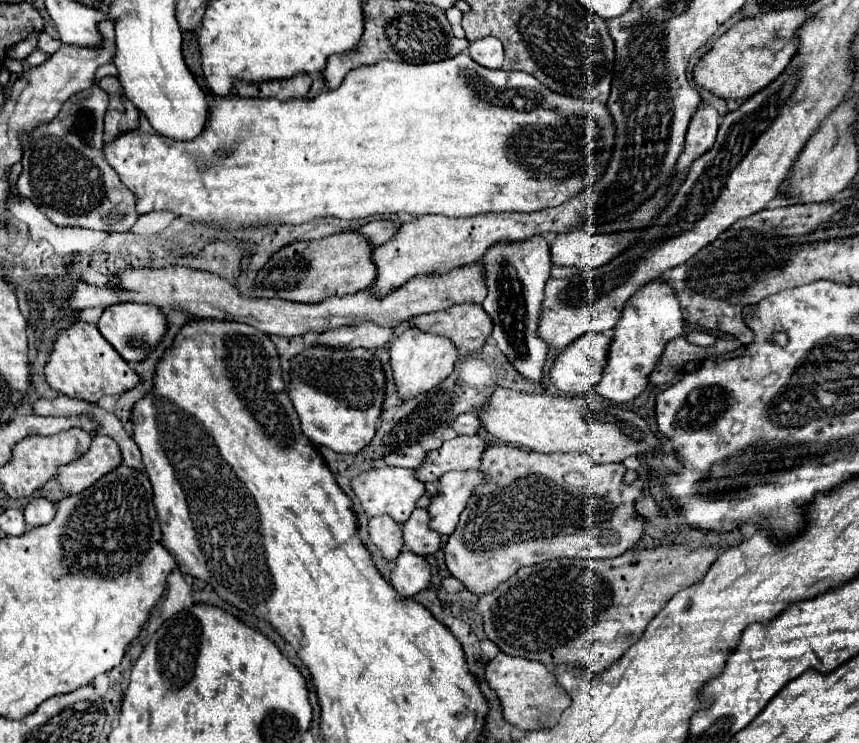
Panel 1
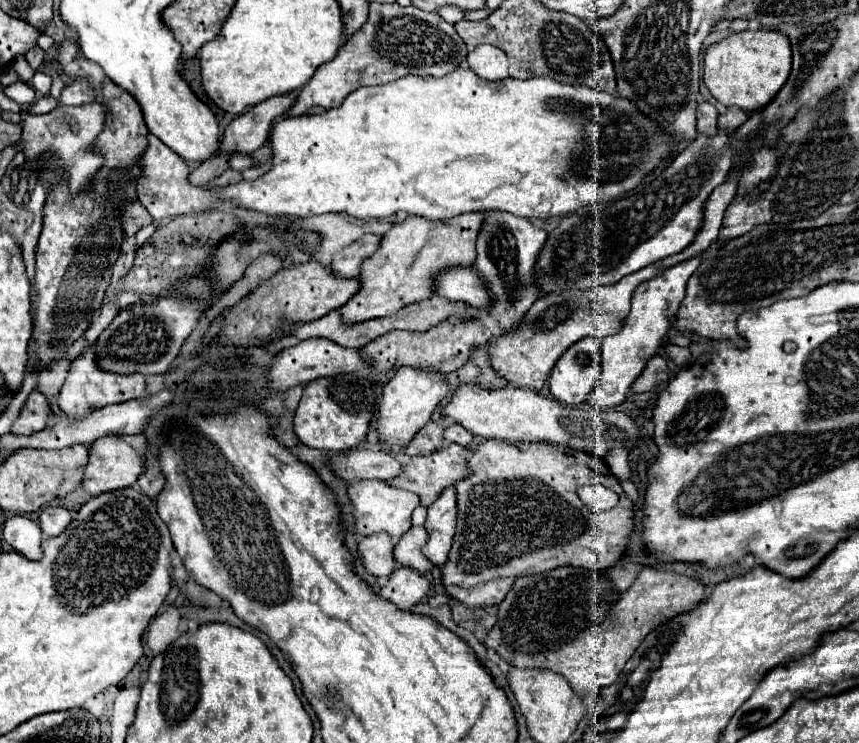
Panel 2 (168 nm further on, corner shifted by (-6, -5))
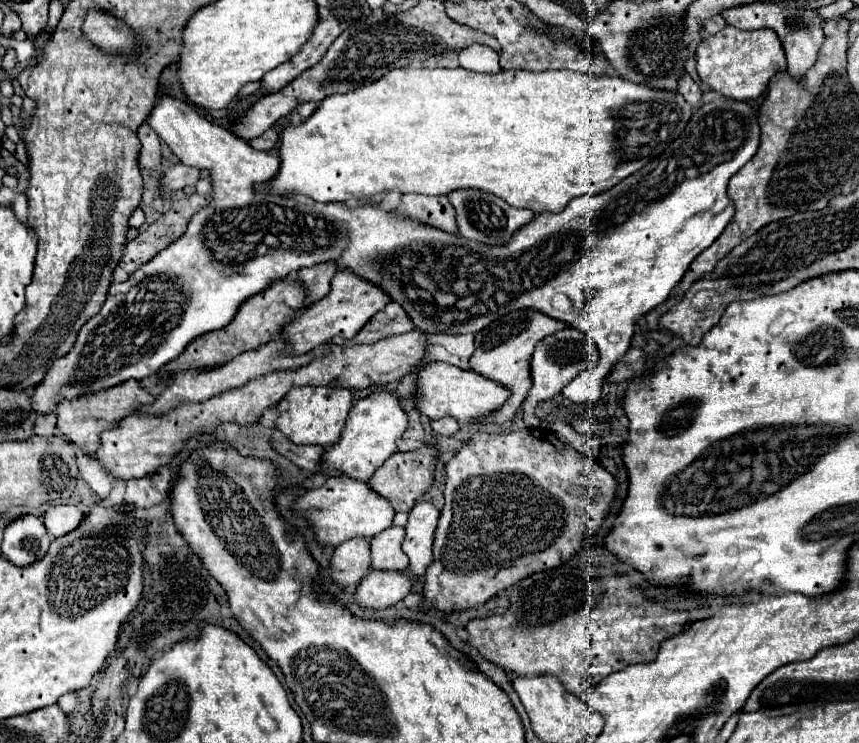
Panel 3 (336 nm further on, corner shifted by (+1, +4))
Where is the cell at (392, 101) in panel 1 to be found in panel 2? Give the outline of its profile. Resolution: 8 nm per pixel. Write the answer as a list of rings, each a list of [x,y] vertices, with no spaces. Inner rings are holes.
[[[457,68],[447,76],[403,76],[399,80],[393,80],[389,84],[381,86],[363,86],[351,92],[339,108],[331,108],[319,116],[287,116],[279,118],[273,124],[269,144],[273,150],[271,158],[271,170],[257,180],[239,180],[237,184],[229,184],[223,188],[205,188],[205,186],[195,186],[189,182],[191,168],[189,164],[173,152],[169,146],[165,146],[157,136],[149,134],[149,146],[147,150],[139,156],[137,164],[141,168],[141,176],[137,178],[137,198],[141,204],[149,210],[153,216],[153,222],[159,222],[163,218],[173,218],[179,214],[193,214],[193,212],[205,212],[213,208],[217,202],[233,202],[235,206],[247,208],[247,210],[257,210],[263,214],[285,214],[285,216],[315,216],[315,214],[325,214],[325,212],[339,212],[353,216],[357,220],[365,218],[385,218],[391,216],[399,210],[413,214],[413,216],[423,216],[427,220],[449,220],[465,212],[487,212],[487,210],[501,210],[501,212],[511,212],[521,218],[553,218],[553,216],[563,216],[579,210],[581,206],[589,204],[605,204],[623,192],[635,188],[653,168],[661,164],[665,156],[669,156],[675,150],[675,144],[671,138],[667,138],[661,130],[655,130],[647,118],[625,98],[611,96],[605,92],[595,92],[589,90],[589,86],[565,86],[559,84],[551,78],[527,78],[527,80],[517,80],[517,78],[505,78],[505,80],[495,80],[487,82],[479,78],[471,68]]]

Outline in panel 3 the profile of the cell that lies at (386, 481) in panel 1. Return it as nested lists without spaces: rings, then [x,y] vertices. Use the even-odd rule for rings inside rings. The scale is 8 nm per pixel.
[[[332,477],[320,489],[308,489],[304,497],[298,497],[292,511],[310,523],[316,541],[324,547],[336,547],[354,537],[370,539],[388,529],[394,519],[394,511],[384,497],[372,493],[366,483],[348,477]]]

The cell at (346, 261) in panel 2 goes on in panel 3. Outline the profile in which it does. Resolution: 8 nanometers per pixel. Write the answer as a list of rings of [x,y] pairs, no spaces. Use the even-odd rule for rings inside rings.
[[[320,263],[314,267],[304,267],[298,273],[298,281],[304,285],[306,291],[306,299],[304,299],[304,307],[320,301],[322,297],[326,297],[328,289],[330,289],[330,279],[336,273],[336,265],[332,263]]]

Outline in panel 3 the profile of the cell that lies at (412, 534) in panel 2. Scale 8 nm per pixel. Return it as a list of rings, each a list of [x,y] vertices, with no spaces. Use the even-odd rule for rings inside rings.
[[[388,527],[384,533],[378,533],[370,539],[372,551],[372,569],[378,571],[406,571],[408,557],[400,549],[404,539],[402,527]]]

